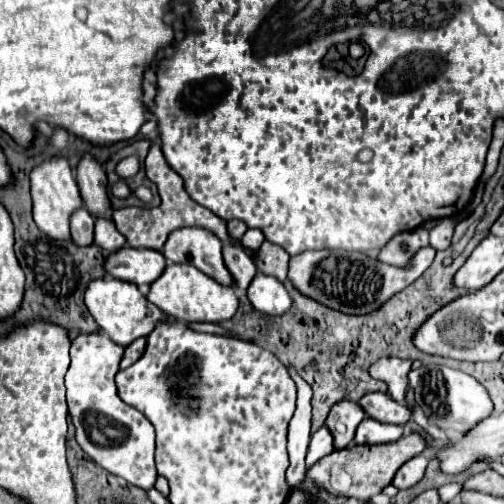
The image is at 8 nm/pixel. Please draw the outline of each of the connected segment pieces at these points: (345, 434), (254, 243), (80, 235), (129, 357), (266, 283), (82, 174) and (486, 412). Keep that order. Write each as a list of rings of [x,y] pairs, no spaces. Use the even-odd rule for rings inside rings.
[[[339,401],[333,405],[333,409],[325,421],[325,427],[333,435],[335,449],[343,449],[353,441],[355,429],[363,421],[363,417],[365,417],[365,413],[357,403]]]
[[[247,229],[247,233],[245,233],[243,239],[241,239],[241,243],[243,243],[245,247],[249,247],[249,249],[257,249],[263,241],[265,241],[265,235],[263,235],[263,231],[259,231],[259,229]]]
[[[79,209],[75,217],[71,217],[71,237],[75,245],[79,247],[93,245],[93,229],[95,229],[95,219],[85,209]]]
[[[139,337],[131,345],[127,345],[125,355],[121,359],[121,369],[127,369],[129,365],[133,365],[143,355],[143,349],[145,349],[145,337]]]
[[[263,273],[255,275],[247,289],[247,297],[255,305],[255,309],[267,315],[283,315],[293,307],[293,297],[285,289],[285,285],[279,279]]]
[[[85,155],[79,163],[77,171],[77,183],[81,189],[81,197],[85,203],[85,209],[97,219],[111,219],[113,205],[107,193],[107,175],[105,169],[93,161],[91,155]]]
[[[421,365],[409,373],[409,385],[415,389],[415,401],[423,409],[427,419],[439,429],[457,437],[467,435],[473,427],[477,427],[477,423],[491,417],[493,413],[493,403],[487,389],[475,377],[459,369],[443,365]],[[443,385],[445,385],[445,397],[443,397]]]

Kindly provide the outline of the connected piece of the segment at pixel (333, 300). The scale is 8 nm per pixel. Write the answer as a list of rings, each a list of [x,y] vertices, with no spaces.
[[[429,245],[413,253],[409,265],[405,267],[385,265],[379,259],[371,259],[359,251],[355,253],[331,251],[331,249],[307,251],[291,257],[289,279],[305,295],[321,301],[323,305],[329,305],[331,309],[339,309],[343,313],[369,313],[375,307],[383,305],[383,301],[391,299],[395,293],[403,291],[417,277],[421,277],[423,271],[431,265],[433,257],[435,257],[435,249]]]

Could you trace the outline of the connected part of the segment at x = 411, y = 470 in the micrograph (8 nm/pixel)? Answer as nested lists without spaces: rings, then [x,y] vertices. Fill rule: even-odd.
[[[423,453],[417,455],[417,457],[413,457],[413,459],[409,459],[409,461],[395,473],[393,485],[395,485],[397,489],[409,489],[411,485],[419,483],[419,481],[423,479],[423,475],[425,475],[427,463],[429,463],[429,459],[427,459]]]

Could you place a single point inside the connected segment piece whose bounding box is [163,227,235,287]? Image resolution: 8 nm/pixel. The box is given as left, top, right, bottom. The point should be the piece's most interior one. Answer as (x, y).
(194, 246)

